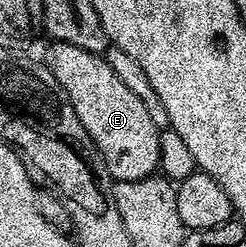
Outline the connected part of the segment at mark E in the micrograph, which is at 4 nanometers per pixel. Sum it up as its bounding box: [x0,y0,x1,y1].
[45,40,161,182]

